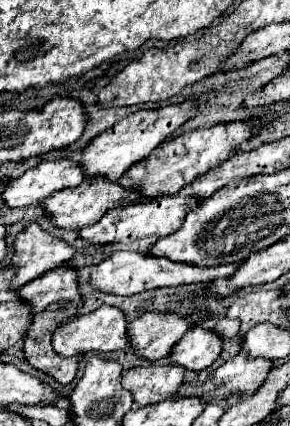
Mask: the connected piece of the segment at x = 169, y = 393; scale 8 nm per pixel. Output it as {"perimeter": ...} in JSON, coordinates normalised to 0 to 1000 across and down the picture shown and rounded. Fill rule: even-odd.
{"perimeter":[[[514,857],[424,871],[424,908],[459,923],[472,955],[569,941],[597,932],[631,899],[624,857]]]}

